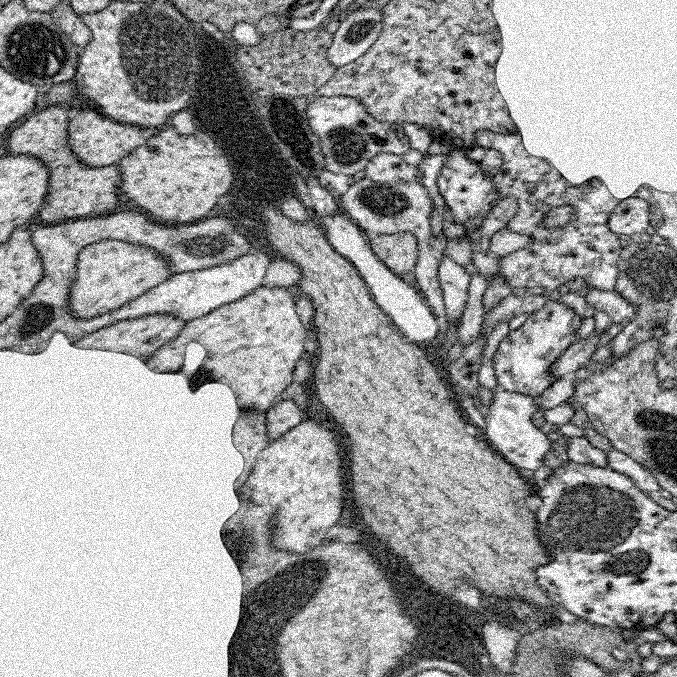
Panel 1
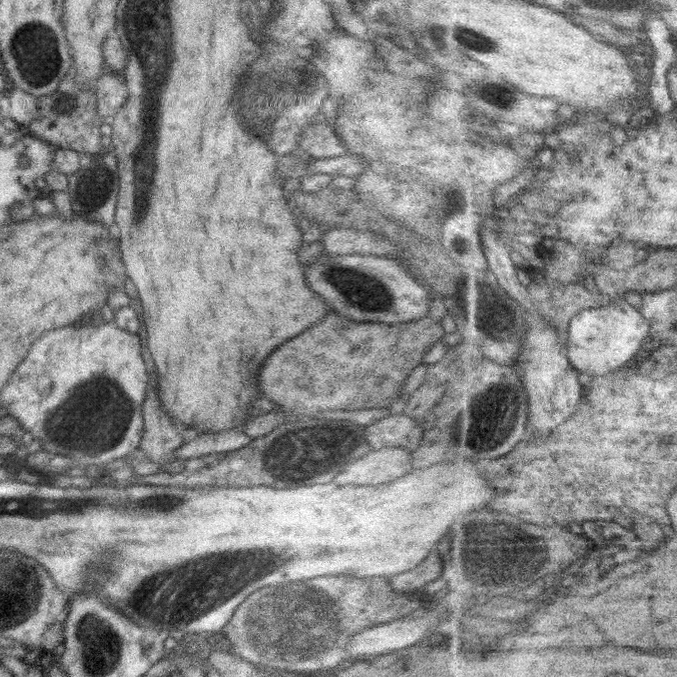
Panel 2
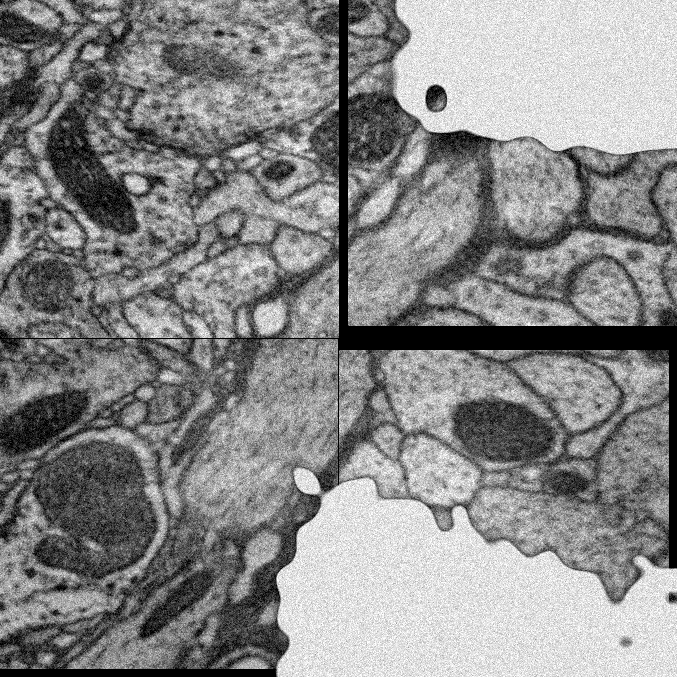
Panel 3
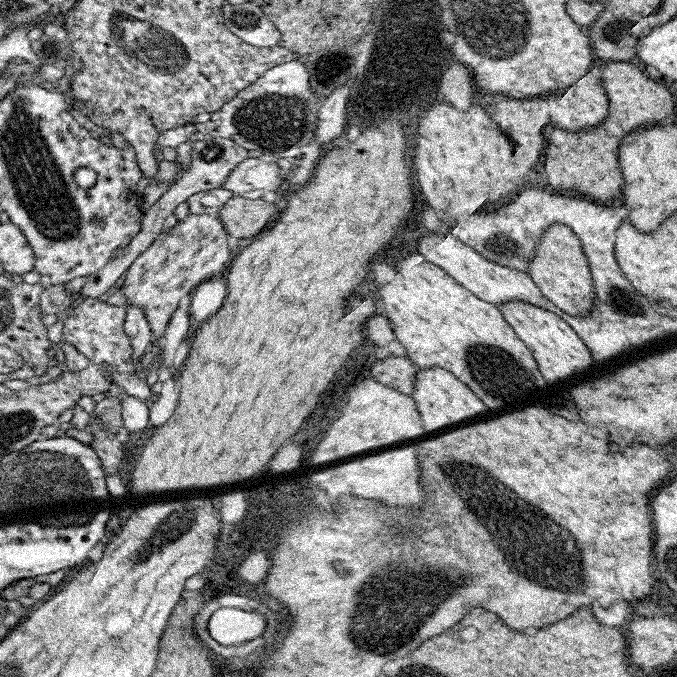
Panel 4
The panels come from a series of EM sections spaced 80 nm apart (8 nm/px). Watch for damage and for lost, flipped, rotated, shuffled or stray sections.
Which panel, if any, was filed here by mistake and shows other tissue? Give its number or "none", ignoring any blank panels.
2

